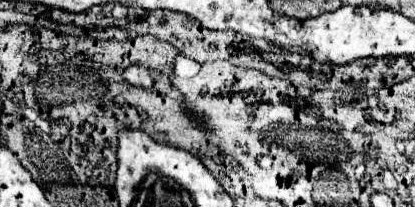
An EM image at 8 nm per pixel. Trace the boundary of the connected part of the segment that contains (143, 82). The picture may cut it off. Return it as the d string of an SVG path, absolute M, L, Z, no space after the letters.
M129 64L125 70L123 70L123 78L125 82L129 82L131 86L141 86L145 90L151 90L153 88L153 78L149 74L149 70L141 64Z

